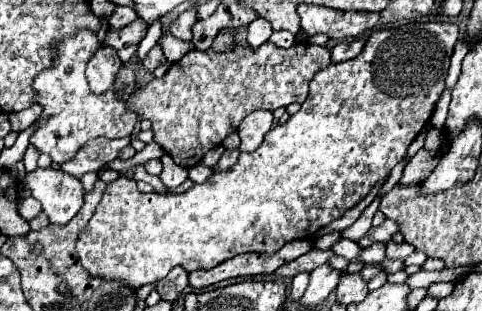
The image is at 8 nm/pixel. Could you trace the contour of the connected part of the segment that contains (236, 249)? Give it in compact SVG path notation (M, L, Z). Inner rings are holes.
M411 23L411 25L401 25L395 29L381 29L381 31L373 31L361 51L359 57L347 61L347 63L331 63L329 67L321 69L313 81L309 83L309 97L301 103L301 109L289 117L287 123L273 127L267 135L265 141L261 143L261 147L253 153L241 153L239 161L227 169L227 171L219 171L213 173L209 177L209 181L205 181L203 185L193 185L189 191L185 191L183 195L155 195L155 193L139 193L135 181L131 177L121 175L117 181L109 183L101 203L97 205L91 221L87 223L85 231L79 235L79 243L77 243L77 253L81 259L81 265L91 273L91 275L101 275L105 279L119 279L125 281L127 285L139 289L147 283L157 283L161 281L173 267L183 265L187 271L193 269L213 269L217 265L221 265L223 261L227 261L229 257L241 255L241 253L249 253L257 251L257 253L275 253L279 251L285 243L295 241L295 239L309 239L309 235L315 235L319 229L327 227L329 223L337 221L339 217L343 217L345 211L353 209L375 185L377 181L385 179L391 169L403 159L403 155L407 153L407 147L411 145L411 141L421 133L421 129L429 123L429 117L433 115L435 103L439 101L443 89L445 89L445 77L447 77L447 69L449 69L449 59L453 55L453 47L459 39L459 29L453 23Z

